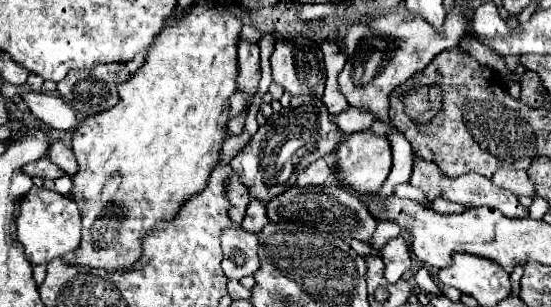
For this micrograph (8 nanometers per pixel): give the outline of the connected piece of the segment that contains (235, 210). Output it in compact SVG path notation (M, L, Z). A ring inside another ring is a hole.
M237 176L229 178L225 182L225 198L229 200L231 208L229 208L229 218L239 224L245 216L245 210L247 210L247 204L249 204L249 192L247 188L237 180Z

